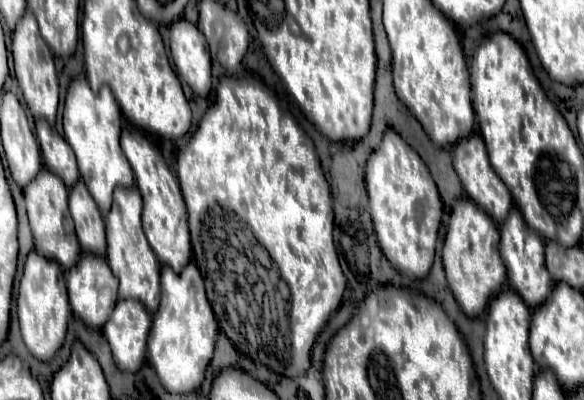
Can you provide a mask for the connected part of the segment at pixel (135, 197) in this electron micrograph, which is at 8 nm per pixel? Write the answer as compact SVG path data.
M121 186L113 194L113 206L109 214L105 216L105 232L107 232L107 260L109 268L119 280L119 298L133 298L147 306L147 310L153 314L157 312L157 304L161 300L161 264L153 250L149 248L149 242L145 240L145 234L141 232L141 194L135 186Z

